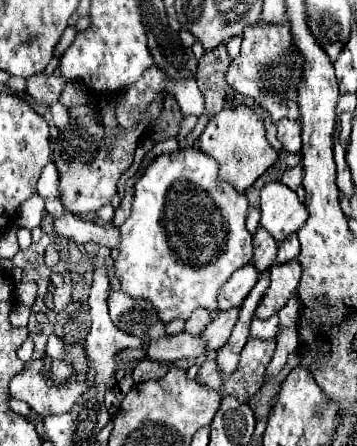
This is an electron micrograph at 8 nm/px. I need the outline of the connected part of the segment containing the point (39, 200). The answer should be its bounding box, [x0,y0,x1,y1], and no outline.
[16,196,46,228]

